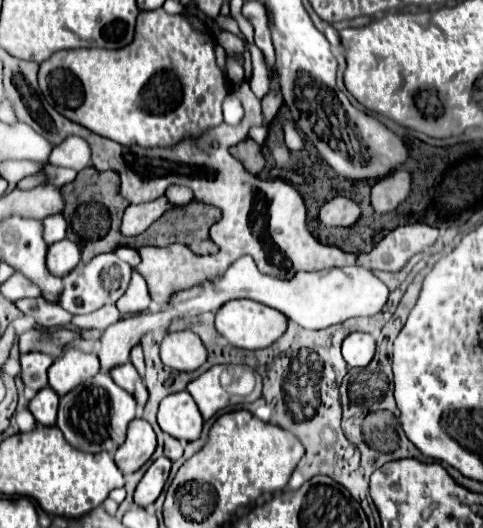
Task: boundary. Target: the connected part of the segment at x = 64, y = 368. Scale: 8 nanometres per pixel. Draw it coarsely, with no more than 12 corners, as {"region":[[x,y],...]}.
{"region":[[72,347],[48,369],[48,385],[62,397],[90,381],[100,363]]}

